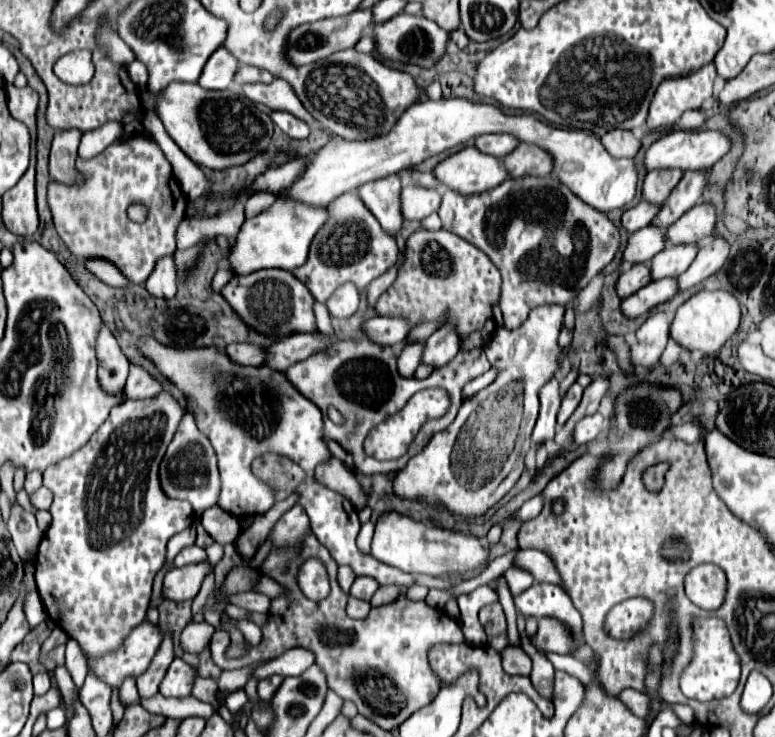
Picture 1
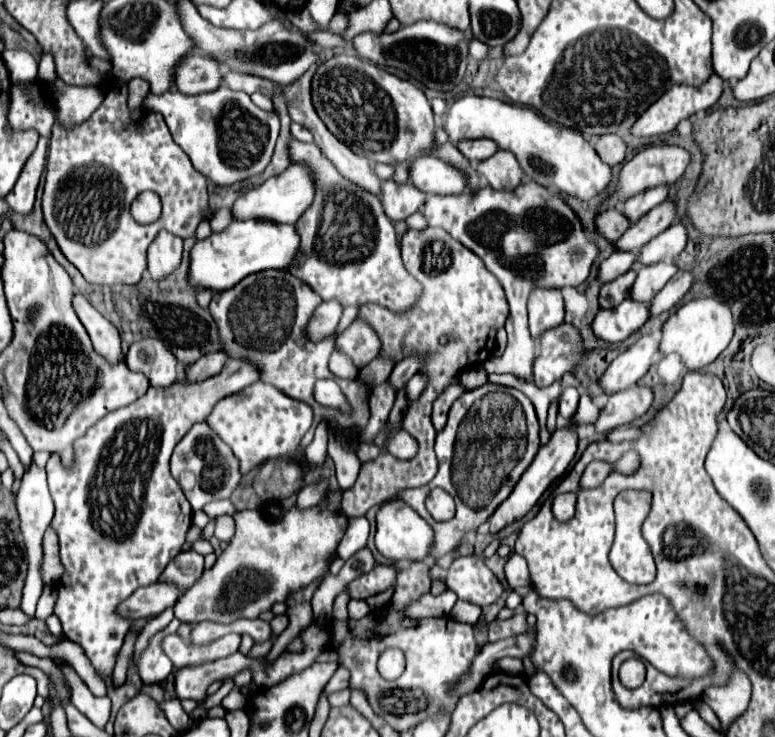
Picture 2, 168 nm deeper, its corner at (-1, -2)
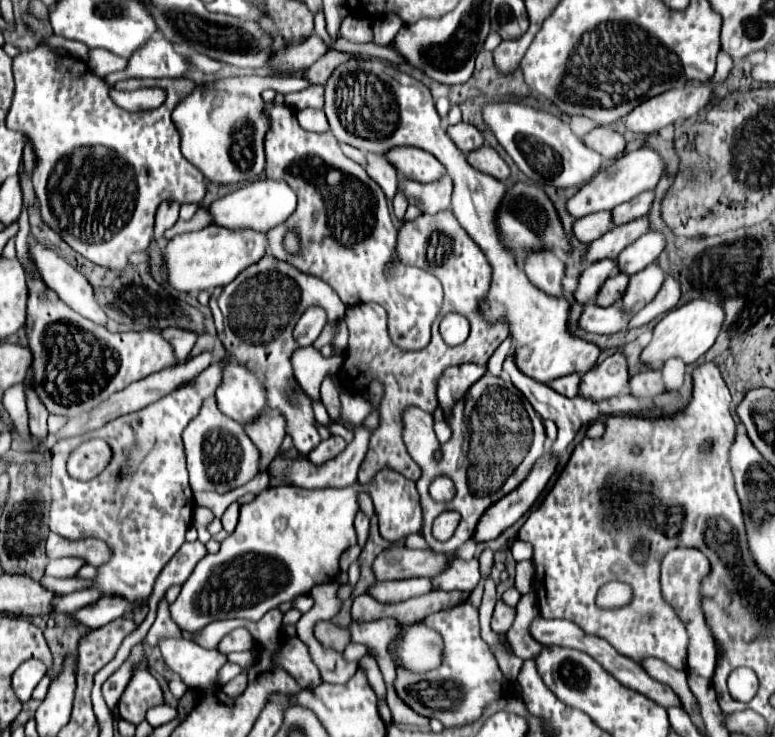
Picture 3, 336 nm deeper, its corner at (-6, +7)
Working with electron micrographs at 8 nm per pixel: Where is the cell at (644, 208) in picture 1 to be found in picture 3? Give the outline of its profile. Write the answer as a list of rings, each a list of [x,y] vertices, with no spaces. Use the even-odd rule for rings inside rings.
[[[598,211],[594,215],[586,215],[576,219],[572,225],[572,233],[580,243],[592,243],[602,237],[610,229],[610,211]]]

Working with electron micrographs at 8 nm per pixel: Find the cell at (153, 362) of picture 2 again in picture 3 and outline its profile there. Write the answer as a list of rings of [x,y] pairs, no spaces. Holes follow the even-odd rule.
[[[168,327],[162,331],[164,339],[168,339],[174,347],[174,353],[178,355],[180,361],[186,361],[188,355],[190,355],[190,349],[194,347],[196,339],[198,339],[198,333],[194,331],[188,331],[188,329],[180,329],[180,327]]]

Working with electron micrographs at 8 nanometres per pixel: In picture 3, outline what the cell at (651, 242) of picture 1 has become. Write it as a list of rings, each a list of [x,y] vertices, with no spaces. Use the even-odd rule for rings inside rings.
[[[602,259],[598,263],[592,263],[588,265],[580,279],[578,279],[578,287],[574,291],[574,299],[580,303],[580,305],[586,305],[588,301],[592,301],[596,297],[596,293],[600,291],[602,283],[612,277],[616,273],[616,261],[612,259]]]

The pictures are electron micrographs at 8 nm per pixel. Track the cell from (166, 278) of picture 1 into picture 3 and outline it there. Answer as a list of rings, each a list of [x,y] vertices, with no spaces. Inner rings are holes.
[[[162,201],[162,205],[156,211],[156,225],[154,225],[154,239],[162,239],[164,231],[170,229],[178,221],[178,209],[180,205],[176,201]]]

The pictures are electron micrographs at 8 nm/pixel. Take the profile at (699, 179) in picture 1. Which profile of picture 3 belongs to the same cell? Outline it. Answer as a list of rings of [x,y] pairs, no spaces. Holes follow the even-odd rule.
[[[646,217],[632,221],[632,223],[626,223],[622,227],[612,227],[608,233],[604,233],[604,237],[600,237],[588,245],[584,261],[596,263],[602,259],[616,259],[624,247],[634,243],[646,231],[648,231]]]

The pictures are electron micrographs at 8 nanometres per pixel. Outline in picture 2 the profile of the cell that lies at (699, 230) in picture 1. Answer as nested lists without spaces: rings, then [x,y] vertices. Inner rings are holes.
[[[675,222],[665,232],[655,236],[649,244],[645,244],[645,248],[641,248],[639,262],[641,264],[655,264],[661,260],[673,260],[685,250],[687,240],[689,240],[687,228],[681,222]]]

